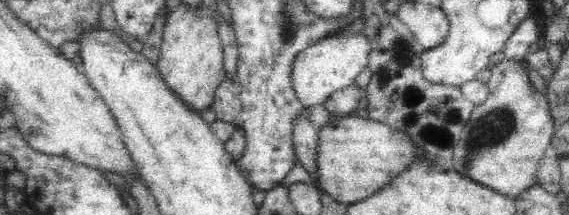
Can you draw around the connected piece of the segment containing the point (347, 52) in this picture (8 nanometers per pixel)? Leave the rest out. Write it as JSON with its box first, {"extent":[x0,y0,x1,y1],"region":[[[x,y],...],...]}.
{"extent":[292,32,372,108],"region":[[[363,32],[326,36],[300,51],[292,65],[292,87],[304,108],[323,104],[334,91],[354,84],[356,76],[368,65],[372,47]]]}

